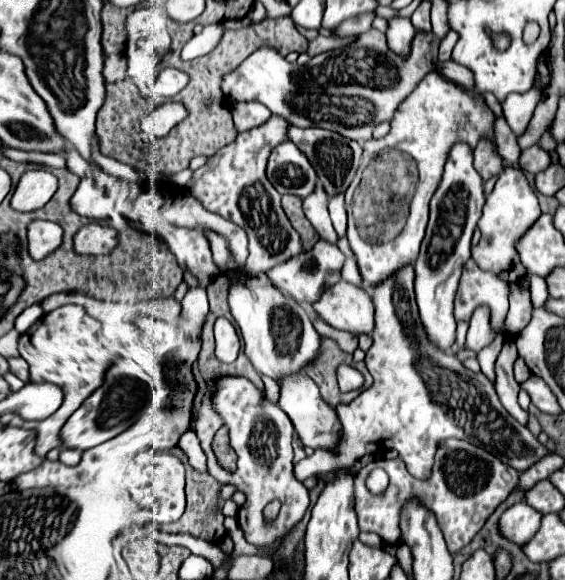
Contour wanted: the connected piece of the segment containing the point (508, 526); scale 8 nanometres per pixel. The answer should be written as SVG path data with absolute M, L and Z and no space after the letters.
M521 501L501 513L499 533L501 537L521 545L521 543L527 543L535 535L535 531L539 529L539 523L541 523L541 513L533 511L533 507Z

